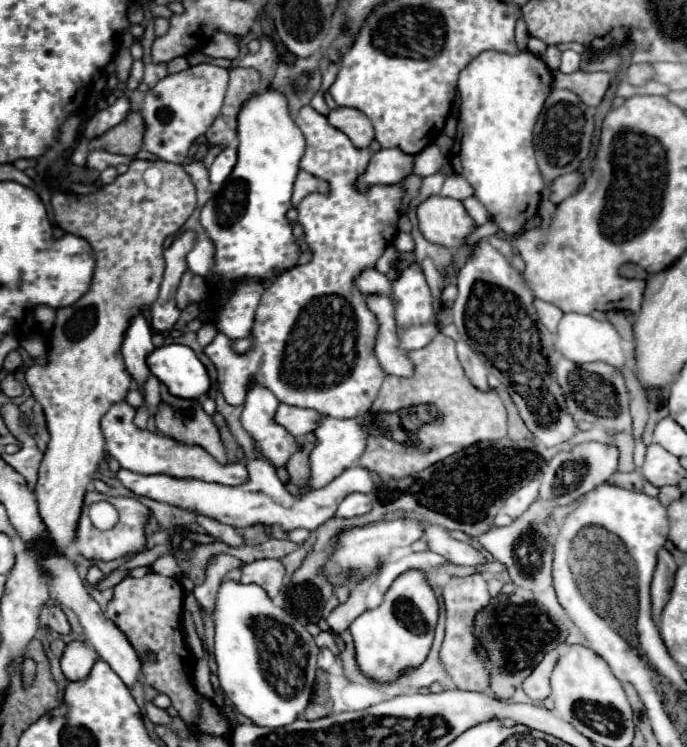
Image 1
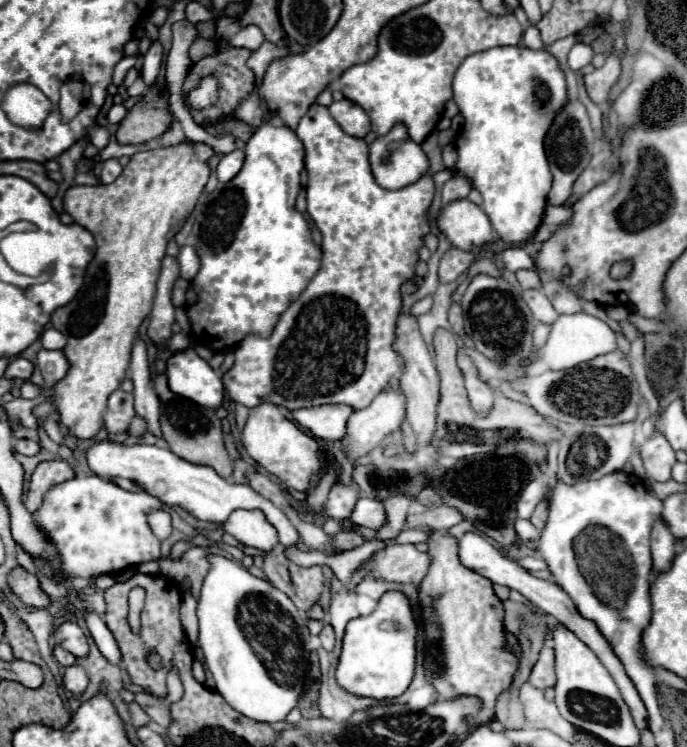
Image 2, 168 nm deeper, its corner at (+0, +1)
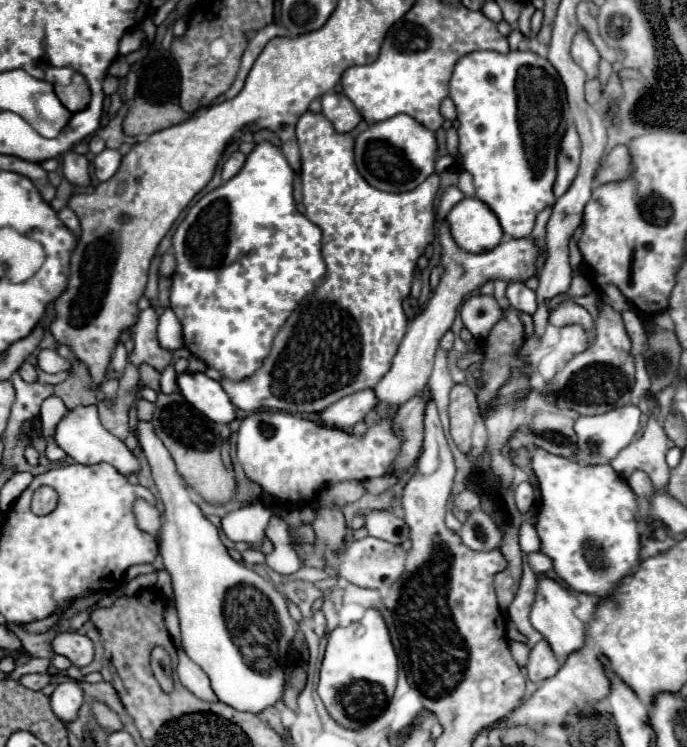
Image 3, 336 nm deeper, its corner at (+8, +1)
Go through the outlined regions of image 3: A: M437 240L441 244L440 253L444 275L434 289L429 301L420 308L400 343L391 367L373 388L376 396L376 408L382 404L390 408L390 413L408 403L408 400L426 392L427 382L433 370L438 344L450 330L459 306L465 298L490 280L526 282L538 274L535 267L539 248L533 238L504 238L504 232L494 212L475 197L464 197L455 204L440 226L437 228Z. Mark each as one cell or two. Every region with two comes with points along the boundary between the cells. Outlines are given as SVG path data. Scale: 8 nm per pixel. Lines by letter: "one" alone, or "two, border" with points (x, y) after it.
A: two, border (446, 220), (453, 241), (466, 251), (485, 251), (505, 239)

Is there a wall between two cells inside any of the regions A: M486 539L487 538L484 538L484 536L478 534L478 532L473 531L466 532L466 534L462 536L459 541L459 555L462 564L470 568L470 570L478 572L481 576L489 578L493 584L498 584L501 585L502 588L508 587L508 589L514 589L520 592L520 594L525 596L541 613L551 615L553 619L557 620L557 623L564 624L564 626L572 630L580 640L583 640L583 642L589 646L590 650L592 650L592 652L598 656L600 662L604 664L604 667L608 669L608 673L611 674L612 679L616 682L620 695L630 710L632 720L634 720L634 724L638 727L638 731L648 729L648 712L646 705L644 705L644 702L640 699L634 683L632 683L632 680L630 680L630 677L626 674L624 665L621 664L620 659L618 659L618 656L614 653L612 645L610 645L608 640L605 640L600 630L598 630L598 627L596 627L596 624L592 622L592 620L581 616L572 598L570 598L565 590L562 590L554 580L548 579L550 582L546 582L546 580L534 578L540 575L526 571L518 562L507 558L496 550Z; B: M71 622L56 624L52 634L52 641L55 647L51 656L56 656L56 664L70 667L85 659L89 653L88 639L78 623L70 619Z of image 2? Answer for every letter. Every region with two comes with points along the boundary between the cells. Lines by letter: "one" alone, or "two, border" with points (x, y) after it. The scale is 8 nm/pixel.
A: one
B: two, border (55, 645), (57, 644), (71, 652), (79, 660)

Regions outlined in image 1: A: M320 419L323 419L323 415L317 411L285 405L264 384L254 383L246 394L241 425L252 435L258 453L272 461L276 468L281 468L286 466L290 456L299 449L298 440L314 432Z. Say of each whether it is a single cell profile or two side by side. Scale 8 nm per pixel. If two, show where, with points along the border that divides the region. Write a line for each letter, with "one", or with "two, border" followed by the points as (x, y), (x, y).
A: two, border (280, 402), (275, 410), (273, 420), (297, 440)

